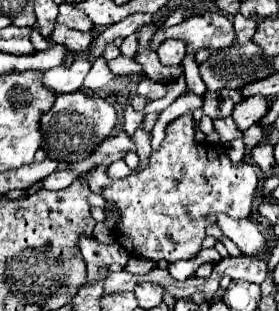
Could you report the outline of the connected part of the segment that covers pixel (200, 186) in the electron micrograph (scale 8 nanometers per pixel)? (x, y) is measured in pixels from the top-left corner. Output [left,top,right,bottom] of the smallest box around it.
[88,111,258,263]

